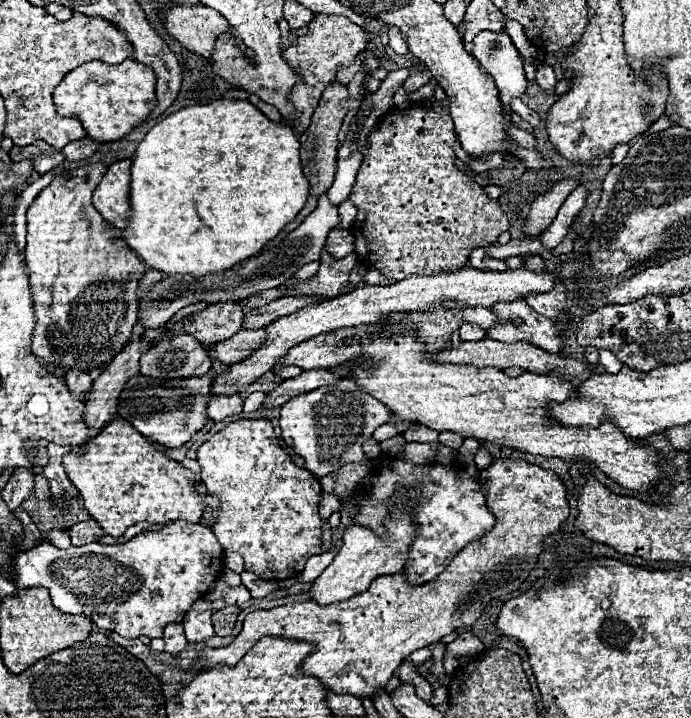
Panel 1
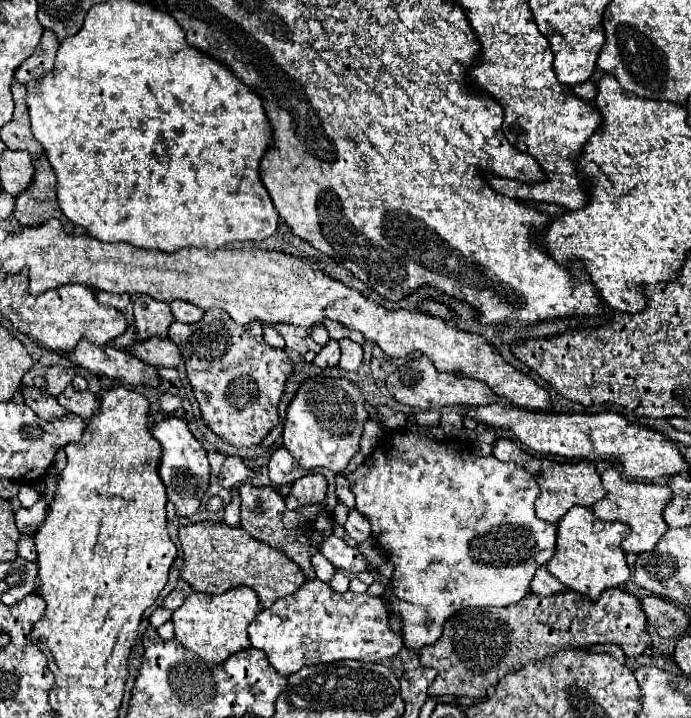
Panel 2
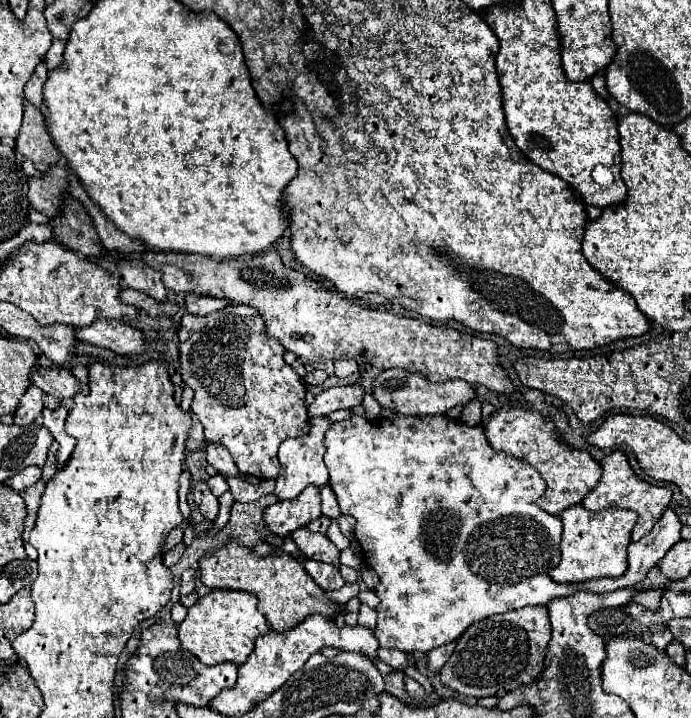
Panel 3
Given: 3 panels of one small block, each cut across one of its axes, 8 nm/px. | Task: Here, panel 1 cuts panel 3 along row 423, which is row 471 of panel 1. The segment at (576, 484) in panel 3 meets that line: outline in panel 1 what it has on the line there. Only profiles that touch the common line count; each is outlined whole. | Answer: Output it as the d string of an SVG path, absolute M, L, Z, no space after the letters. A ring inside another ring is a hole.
M500 458L482 470L480 484L486 504L496 516L496 526L462 548L452 560L452 566L434 580L412 586L408 584L408 576L398 572L378 576L366 592L342 602L322 606L306 600L250 612L232 644L204 648L196 662L202 670L212 670L220 664L230 668L264 636L300 640L314 644L314 650L300 664L300 672L318 678L334 694L374 698L412 652L438 642L456 628L474 624L490 600L514 592L536 566L542 540L556 532L568 518L566 488L552 470L542 470L524 460Z

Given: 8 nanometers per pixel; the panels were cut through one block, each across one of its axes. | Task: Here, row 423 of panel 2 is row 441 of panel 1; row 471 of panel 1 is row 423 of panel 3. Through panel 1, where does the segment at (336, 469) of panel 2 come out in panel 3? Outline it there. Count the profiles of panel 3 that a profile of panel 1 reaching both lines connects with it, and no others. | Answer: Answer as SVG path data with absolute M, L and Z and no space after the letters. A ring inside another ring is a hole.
M316 416L310 420L310 430L306 436L296 436L296 438L288 438L280 444L280 476L276 478L276 488L274 494L278 496L278 500L292 500L296 498L306 486L314 484L314 486L324 486L328 484L328 470L324 466L324 436L330 430L330 426L334 426L336 422L330 420L328 416Z

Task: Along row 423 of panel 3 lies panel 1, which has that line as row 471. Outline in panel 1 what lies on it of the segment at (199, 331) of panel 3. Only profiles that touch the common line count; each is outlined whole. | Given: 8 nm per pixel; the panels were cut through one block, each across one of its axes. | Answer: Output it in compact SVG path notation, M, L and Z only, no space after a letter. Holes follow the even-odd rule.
M240 418L228 424L198 448L196 460L202 468L202 482L206 484L208 492L220 500L218 522L212 530L218 536L224 552L238 552L242 556L244 570L254 572L266 580L286 580L300 574L310 556L322 552L322 520L318 514L322 492L320 480L308 470L296 466L282 450L270 420Z

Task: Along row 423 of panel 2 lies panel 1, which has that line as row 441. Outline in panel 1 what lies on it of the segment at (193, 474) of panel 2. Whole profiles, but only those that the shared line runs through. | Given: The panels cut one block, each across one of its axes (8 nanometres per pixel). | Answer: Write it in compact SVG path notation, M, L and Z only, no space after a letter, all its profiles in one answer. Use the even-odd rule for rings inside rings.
M208 372L204 376L194 378L174 378L174 380L158 380L150 376L134 376L126 382L126 388L120 394L118 414L128 420L138 432L154 442L160 442L170 448L178 448L186 444L192 434L204 428L208 422L206 406L210 400L210 382L216 372Z

